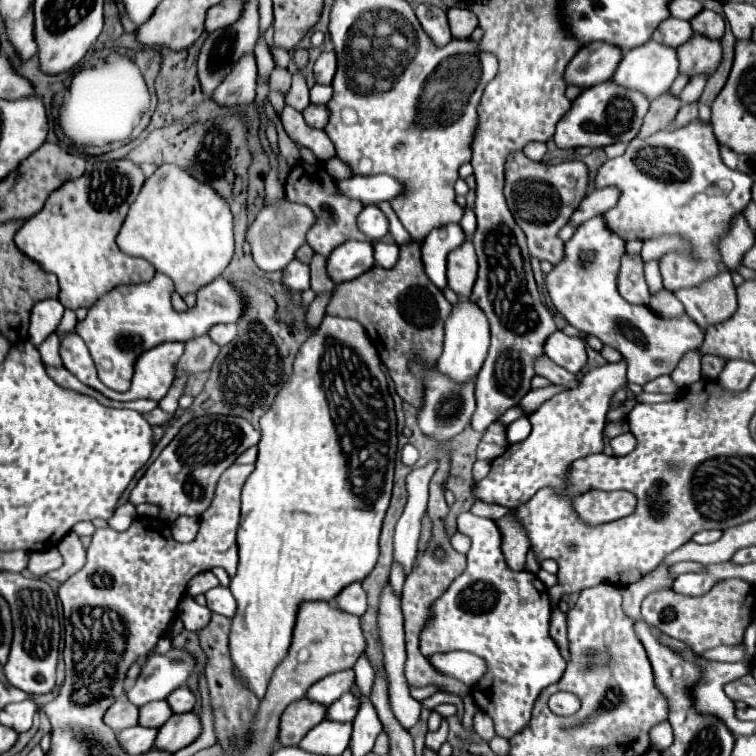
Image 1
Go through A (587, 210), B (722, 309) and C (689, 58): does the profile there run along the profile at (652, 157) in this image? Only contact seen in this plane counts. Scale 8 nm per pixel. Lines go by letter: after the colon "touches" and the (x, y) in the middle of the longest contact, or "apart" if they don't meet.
A: touches (618, 198)
B: touches (699, 283)
C: apart

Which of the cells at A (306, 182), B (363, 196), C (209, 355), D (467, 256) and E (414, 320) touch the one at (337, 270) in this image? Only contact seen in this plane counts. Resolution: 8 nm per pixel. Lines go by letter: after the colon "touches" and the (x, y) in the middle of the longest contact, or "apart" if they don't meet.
A: touches (343, 243)
B: apart
C: apart
D: apart
E: touches (356, 277)

